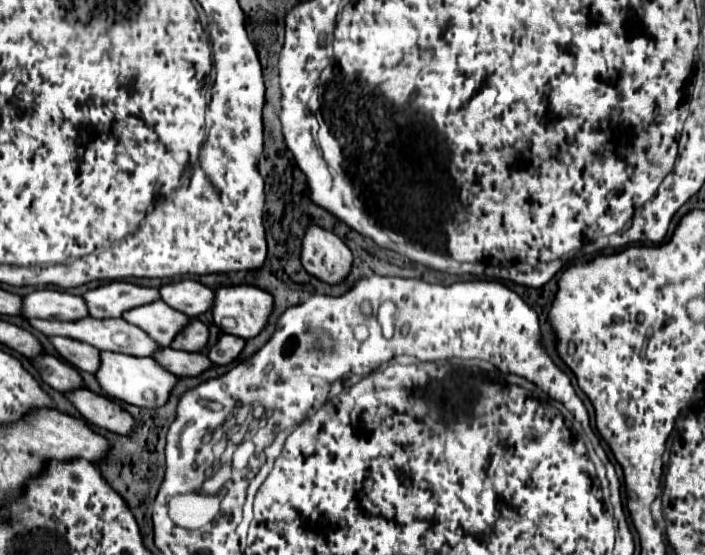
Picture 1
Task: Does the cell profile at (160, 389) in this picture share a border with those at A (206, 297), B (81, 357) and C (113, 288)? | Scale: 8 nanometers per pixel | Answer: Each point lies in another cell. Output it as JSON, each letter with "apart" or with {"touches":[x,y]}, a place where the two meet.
{"A":"apart","B":{"touches":[100,362]},"C":"apart"}

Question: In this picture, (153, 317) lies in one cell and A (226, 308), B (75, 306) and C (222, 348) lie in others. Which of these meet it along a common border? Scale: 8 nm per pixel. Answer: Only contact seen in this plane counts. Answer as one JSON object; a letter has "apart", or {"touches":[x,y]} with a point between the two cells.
{"A":"apart","B":"apart","C":"apart"}

